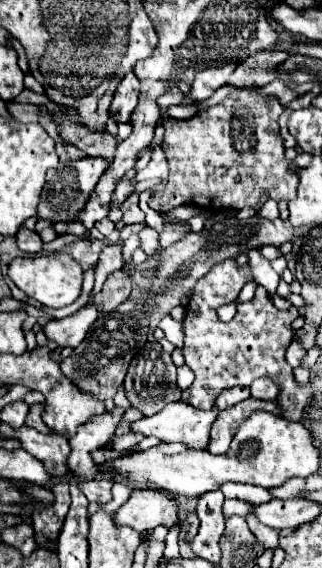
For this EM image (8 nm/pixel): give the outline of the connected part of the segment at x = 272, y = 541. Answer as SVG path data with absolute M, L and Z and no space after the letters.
M253 515L247 519L247 525L253 531L253 535L263 543L265 549L275 549L279 545L279 533L275 529L269 529L269 527L257 523L257 519Z

